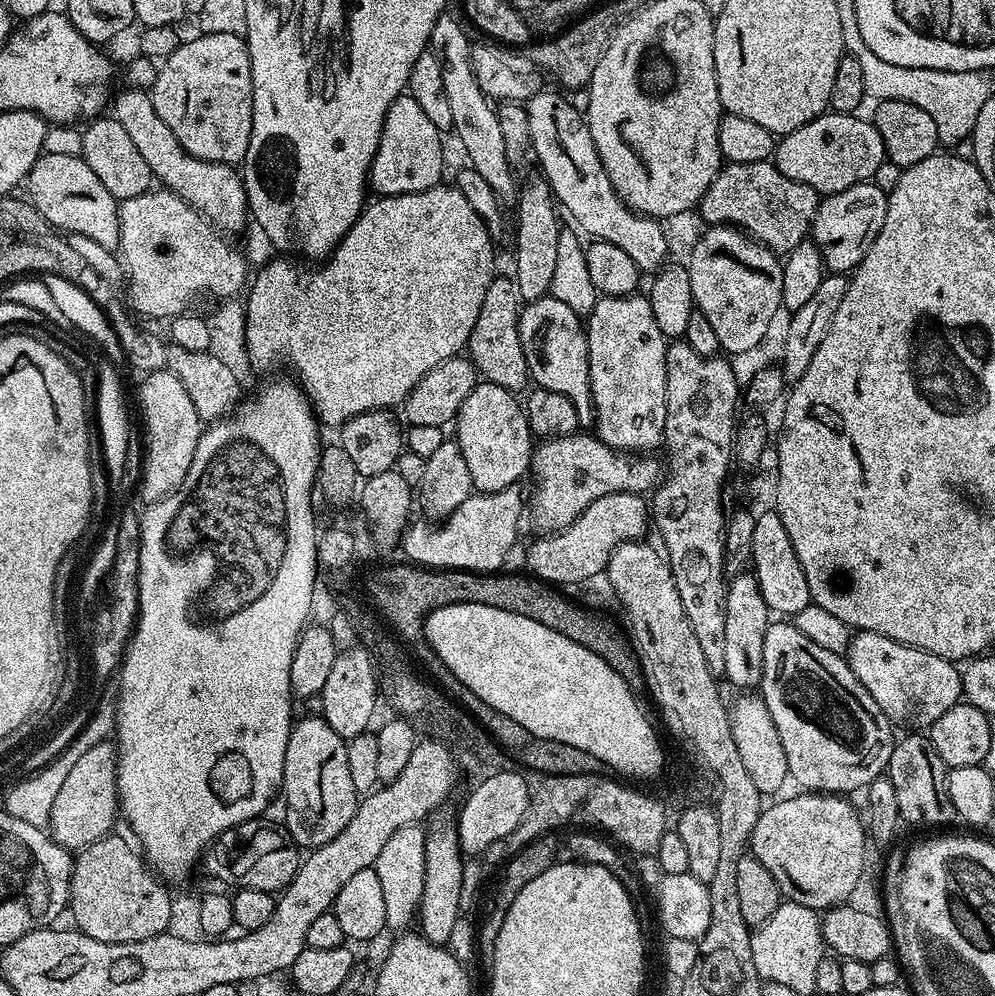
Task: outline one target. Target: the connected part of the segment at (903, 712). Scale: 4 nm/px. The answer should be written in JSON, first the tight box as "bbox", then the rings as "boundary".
{"bbox":[846,631,961,726],"boundary":[[[857,631],[848,644],[846,659],[854,678],[870,690],[870,698],[882,706],[888,719],[904,724],[931,726],[946,710],[961,703],[961,669],[941,656],[894,642],[882,634]]]}

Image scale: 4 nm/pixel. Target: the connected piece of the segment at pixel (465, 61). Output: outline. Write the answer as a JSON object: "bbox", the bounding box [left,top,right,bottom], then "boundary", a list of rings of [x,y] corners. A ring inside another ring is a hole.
{"bbox":[430,14,518,201],"boundary":[[[445,14],[434,22],[430,43],[432,43],[430,50],[434,58],[438,58],[438,66],[442,66],[442,86],[446,89],[446,98],[450,101],[452,128],[460,139],[465,154],[468,155],[467,163],[474,170],[478,170],[482,178],[486,178],[490,190],[494,190],[494,194],[500,201],[515,201],[518,196],[517,177],[506,158],[506,141],[502,139],[500,119],[493,101],[479,88],[474,67],[471,66],[473,41],[468,41],[463,26],[451,14]]]}

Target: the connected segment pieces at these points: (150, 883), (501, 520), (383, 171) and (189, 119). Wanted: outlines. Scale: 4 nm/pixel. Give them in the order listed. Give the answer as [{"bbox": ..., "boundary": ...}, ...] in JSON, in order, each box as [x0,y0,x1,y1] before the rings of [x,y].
[{"bbox":[68,835,172,942],"boundary":[[[106,835],[75,853],[68,891],[68,908],[73,920],[71,923],[82,934],[98,938],[98,942],[142,942],[169,931],[172,896],[142,859],[141,853],[116,835]]]},{"bbox":[402,485,526,573],"boundary":[[[519,485],[496,492],[476,492],[445,516],[437,532],[428,532],[424,524],[409,523],[404,530],[402,545],[409,561],[430,568],[467,568],[469,572],[495,573],[505,564],[506,556],[516,542],[526,496]]]},{"bbox":[368,94,444,197],"boundary":[[[401,94],[384,119],[378,150],[372,159],[372,169],[368,172],[371,191],[376,191],[377,197],[401,196],[437,187],[444,172],[444,148],[440,145],[440,136],[441,129],[426,118],[418,102],[414,102],[410,95]]]},{"bbox":[150,34,252,165],"boundary":[[[196,34],[193,40],[180,42],[173,53],[162,60],[157,80],[150,84],[150,95],[158,118],[174,130],[174,138],[194,158],[219,164],[239,165],[250,146],[252,133],[252,67],[248,42],[234,34]]]}]

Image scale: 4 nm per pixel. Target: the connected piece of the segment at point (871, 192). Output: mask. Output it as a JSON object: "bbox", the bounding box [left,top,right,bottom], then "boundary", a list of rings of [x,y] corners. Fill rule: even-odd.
{"bbox":[810,182,888,273],"boundary":[[[876,182],[855,184],[821,199],[812,219],[810,239],[829,273],[851,273],[860,265],[862,258],[866,258],[866,250],[870,250],[878,230],[882,230],[882,222],[886,222],[887,205],[888,192],[880,189]]]}

